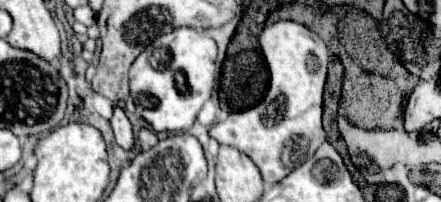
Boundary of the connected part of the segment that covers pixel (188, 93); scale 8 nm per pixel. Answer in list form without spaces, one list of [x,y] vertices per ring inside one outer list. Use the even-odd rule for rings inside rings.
[[[195,27],[173,29],[171,33],[165,33],[165,35],[157,37],[151,45],[147,45],[129,69],[131,97],[133,97],[141,117],[145,121],[149,121],[155,131],[187,131],[193,125],[203,103],[209,99],[209,95],[213,91],[215,57],[217,57],[215,39],[211,39],[201,29],[195,29]]]

